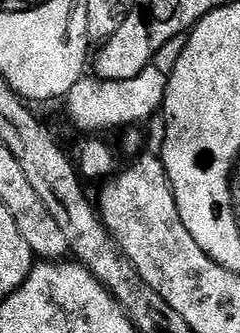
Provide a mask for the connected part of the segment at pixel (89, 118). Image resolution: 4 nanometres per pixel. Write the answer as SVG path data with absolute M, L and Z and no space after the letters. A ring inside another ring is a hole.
M154 67L124 80L102 80L100 76L85 74L66 94L67 116L77 131L91 132L87 134L103 134L106 128L127 130L132 126L143 126L139 124L145 123L150 116L160 115L167 93L167 78L167 74Z

